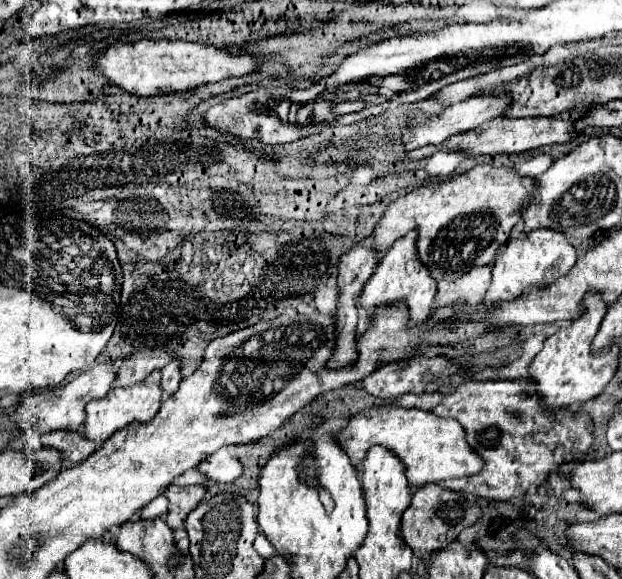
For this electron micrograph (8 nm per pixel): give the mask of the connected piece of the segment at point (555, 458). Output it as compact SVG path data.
M529 379L468 381L464 385L452 387L442 397L442 401L430 409L434 415L454 417L464 427L468 445L484 459L482 471L478 475L472 475L462 491L496 501L520 497L528 491L528 485L542 485L552 469L566 461L580 459L590 449L594 441L594 425L588 413L580 413L580 407L568 407L566 411L554 411L554 415L546 415L542 407L538 407L538 399L526 399L526 393L522 393L522 387L528 385Z

